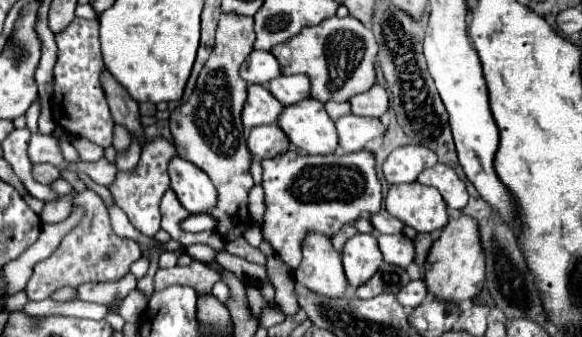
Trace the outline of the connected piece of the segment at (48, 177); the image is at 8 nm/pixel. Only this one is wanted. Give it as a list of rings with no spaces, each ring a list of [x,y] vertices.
[[[40,163],[34,167],[34,179],[46,183],[46,185],[52,185],[56,179],[60,179],[60,171],[54,167],[54,165],[48,165],[48,163]]]

